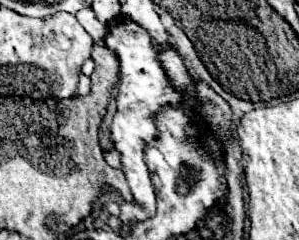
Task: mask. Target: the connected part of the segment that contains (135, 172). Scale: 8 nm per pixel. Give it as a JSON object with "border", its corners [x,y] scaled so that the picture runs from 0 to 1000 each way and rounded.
{"border":[[[391,83],[365,100],[365,142],[351,167],[358,200],[371,200],[405,258],[405,375],[391,400],[391,475],[371,517],[371,583],[385,600],[385,625],[405,633],[411,717],[445,800],[445,842],[405,842],[405,917],[411,933],[438,933],[518,900],[518,792],[478,667],[478,617],[492,583],[532,567],[518,517],[498,500],[498,475],[512,475],[532,433],[579,425],[579,375],[538,267],[518,250],[518,192],[505,183],[492,125],[452,92],[445,117],[385,117],[385,100]]]}

